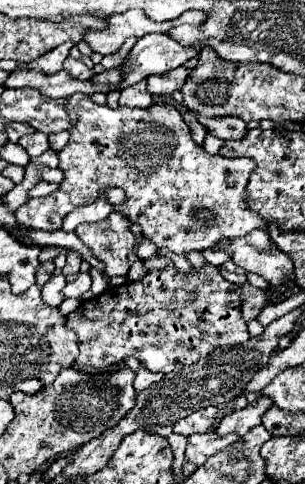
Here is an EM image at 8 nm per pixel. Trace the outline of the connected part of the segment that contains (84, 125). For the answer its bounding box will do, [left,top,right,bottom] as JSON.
[18,93,268,253]

